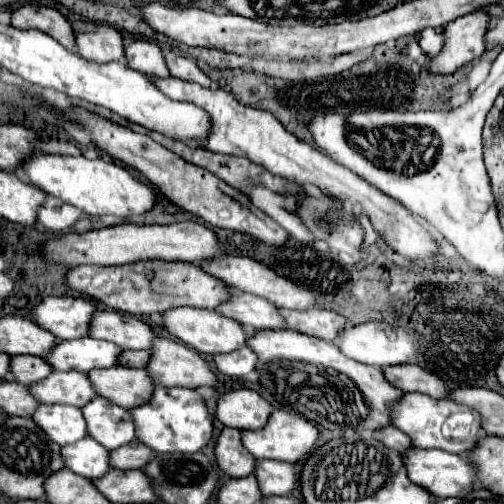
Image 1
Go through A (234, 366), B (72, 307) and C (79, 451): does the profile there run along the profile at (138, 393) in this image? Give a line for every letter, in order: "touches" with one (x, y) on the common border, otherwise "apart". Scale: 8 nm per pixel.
A: apart
B: apart
C: apart

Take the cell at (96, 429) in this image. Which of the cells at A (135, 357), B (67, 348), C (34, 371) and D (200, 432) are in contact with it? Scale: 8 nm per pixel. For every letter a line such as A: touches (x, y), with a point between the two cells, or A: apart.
A: apart
B: apart
C: apart
D: touches (133, 424)

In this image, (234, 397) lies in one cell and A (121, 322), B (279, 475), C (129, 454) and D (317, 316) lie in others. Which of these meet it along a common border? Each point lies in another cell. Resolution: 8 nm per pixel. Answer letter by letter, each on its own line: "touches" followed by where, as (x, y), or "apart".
A: apart
B: apart
C: apart
D: apart

